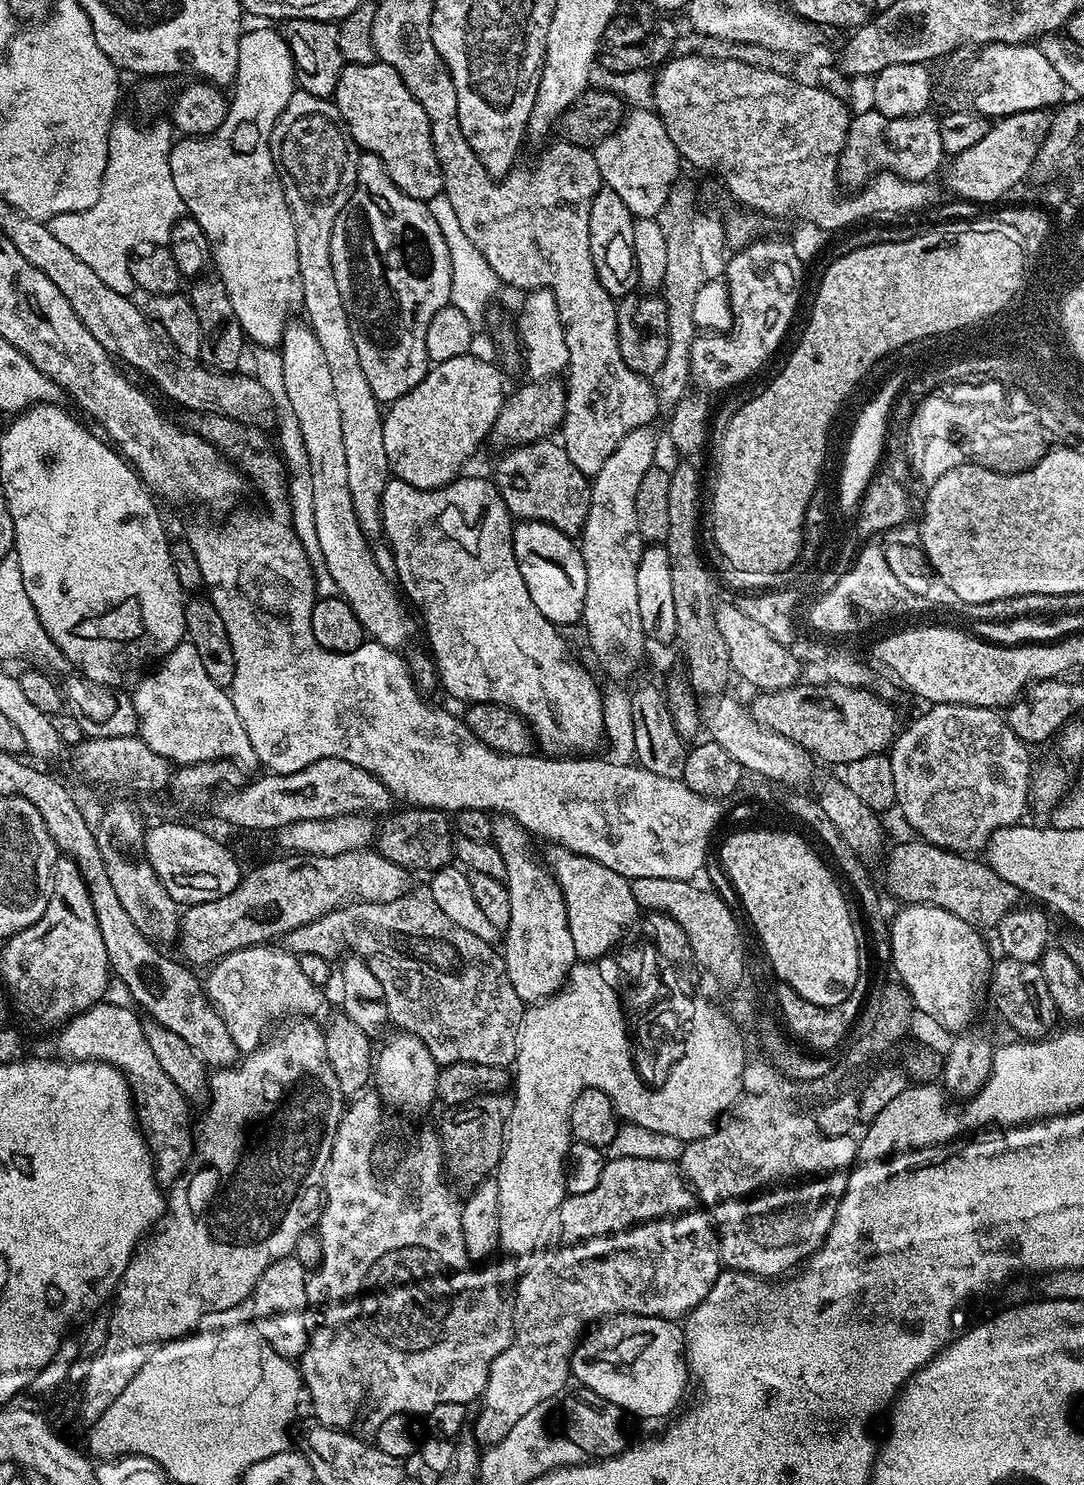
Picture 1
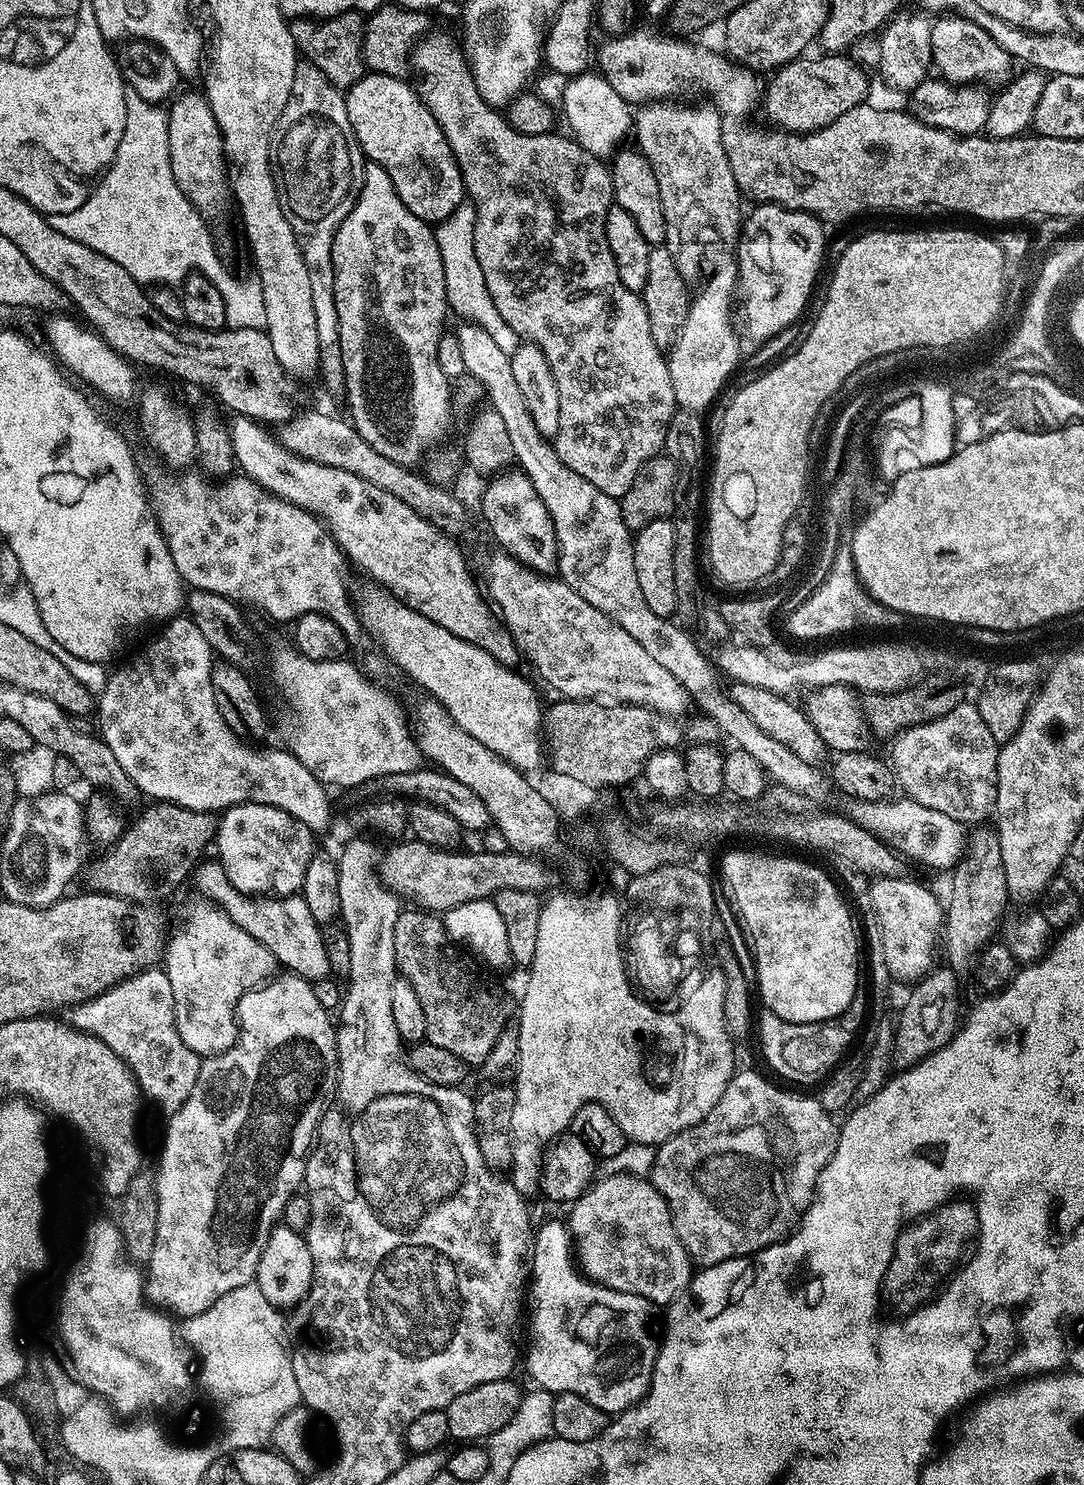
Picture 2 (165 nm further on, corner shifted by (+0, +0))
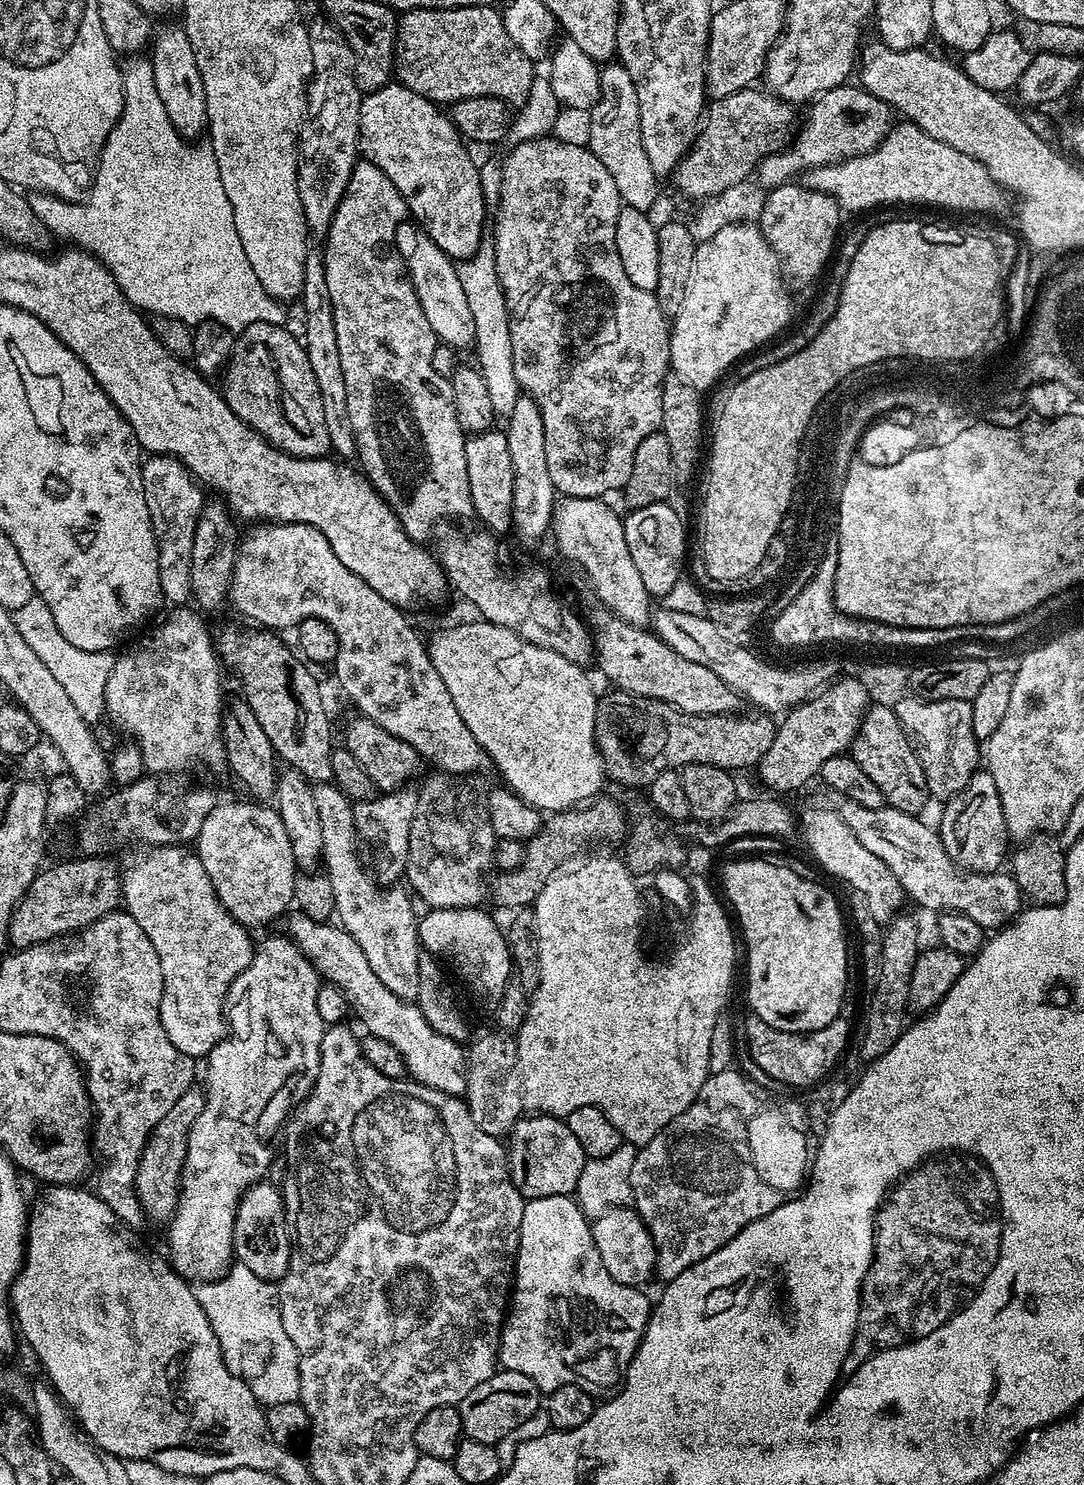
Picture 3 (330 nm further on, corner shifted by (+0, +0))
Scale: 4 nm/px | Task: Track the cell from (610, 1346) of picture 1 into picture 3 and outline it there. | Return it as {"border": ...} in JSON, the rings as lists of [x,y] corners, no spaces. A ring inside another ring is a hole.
{"border":[[[551,1196],[550,1198],[534,1198],[527,1201],[522,1210],[520,1249],[516,1252],[514,1291],[510,1296],[510,1311],[507,1313],[504,1327],[500,1332],[499,1367],[506,1372],[526,1374],[526,1378],[530,1378],[530,1382],[534,1382],[534,1386],[538,1386],[541,1393],[544,1394],[558,1390],[558,1386],[566,1386],[567,1384],[577,1384],[582,1386],[582,1390],[593,1394],[608,1391],[611,1393],[623,1381],[624,1371],[628,1369],[629,1362],[634,1358],[634,1354],[642,1342],[642,1334],[648,1325],[650,1300],[648,1304],[647,1298],[640,1292],[643,1291],[639,1287],[631,1284],[619,1284],[617,1280],[610,1278],[610,1270],[606,1270],[606,1266],[602,1266],[598,1246],[592,1237],[592,1224],[589,1217],[585,1216],[572,1196]]]}

